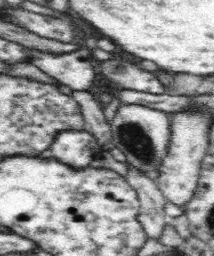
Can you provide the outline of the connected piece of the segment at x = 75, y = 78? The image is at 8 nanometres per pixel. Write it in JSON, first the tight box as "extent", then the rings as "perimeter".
{"extent":[29,47,95,91],"perimeter":[[[84,47],[69,54],[49,54],[29,48],[31,62],[41,72],[57,80],[66,90],[89,91],[95,84],[95,70],[91,64],[91,53]]]}

